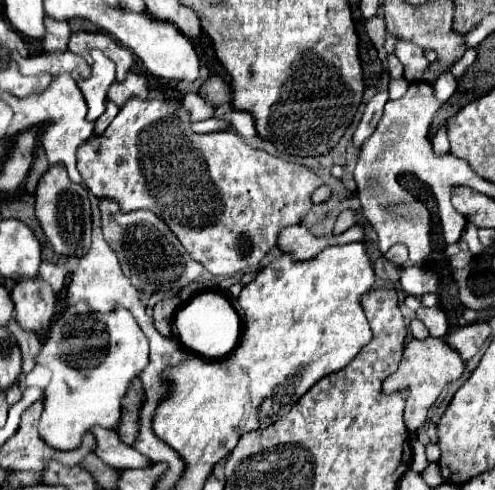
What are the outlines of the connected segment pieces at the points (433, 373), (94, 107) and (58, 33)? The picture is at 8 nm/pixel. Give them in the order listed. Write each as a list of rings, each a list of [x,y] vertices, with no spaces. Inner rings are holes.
[[[426,338],[426,340],[410,340],[404,348],[404,358],[394,374],[390,374],[384,384],[382,392],[402,392],[406,390],[406,410],[404,410],[404,422],[410,432],[420,430],[428,420],[428,410],[434,406],[440,392],[454,380],[458,380],[464,372],[464,360],[456,356],[456,350],[452,350],[442,338]]]
[[[92,50],[90,52],[94,64],[92,64],[92,74],[90,78],[76,78],[78,88],[84,94],[84,100],[88,104],[88,120],[94,122],[106,106],[106,92],[110,88],[110,84],[114,82],[114,62],[110,58],[106,58],[104,54],[100,54],[100,50]]]
[[[44,18],[44,26],[46,26],[46,34],[42,40],[44,50],[46,52],[64,52],[68,48],[68,40],[72,34],[68,22]]]

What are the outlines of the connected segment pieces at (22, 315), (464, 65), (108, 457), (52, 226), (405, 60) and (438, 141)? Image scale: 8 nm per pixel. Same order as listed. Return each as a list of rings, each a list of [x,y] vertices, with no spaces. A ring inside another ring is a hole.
[[[40,276],[24,278],[24,282],[18,280],[12,290],[12,300],[14,318],[20,322],[20,326],[36,334],[42,334],[50,328],[56,296],[46,280],[42,280]]]
[[[468,49],[464,56],[454,65],[456,70],[452,70],[452,74],[456,78],[460,78],[460,74],[465,72],[470,65],[472,65],[476,59],[477,52],[475,49]]]
[[[94,426],[90,430],[96,438],[96,448],[94,454],[110,464],[116,470],[128,470],[128,468],[142,468],[142,466],[150,466],[150,460],[144,458],[140,452],[136,452],[132,446],[120,442],[116,430],[108,430],[108,428],[100,428]]]
[[[54,164],[36,186],[36,218],[50,240],[56,254],[64,256],[82,256],[90,248],[92,234],[92,216],[90,216],[90,200],[88,190],[76,182],[72,182],[66,174],[64,164]]]
[[[396,40],[394,54],[398,56],[398,60],[404,66],[404,78],[408,78],[410,82],[422,80],[422,74],[424,74],[426,66],[428,66],[428,60],[424,58],[424,50],[412,46],[410,42]]]
[[[442,126],[436,136],[432,138],[432,146],[434,146],[434,152],[436,154],[446,154],[448,152],[448,136],[446,136],[446,126]]]

